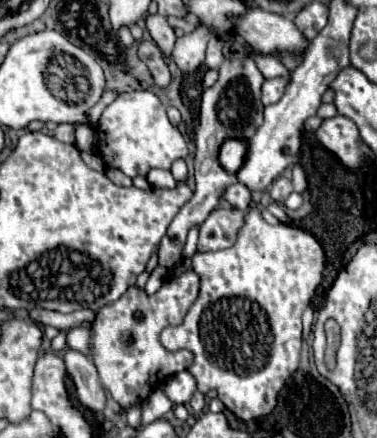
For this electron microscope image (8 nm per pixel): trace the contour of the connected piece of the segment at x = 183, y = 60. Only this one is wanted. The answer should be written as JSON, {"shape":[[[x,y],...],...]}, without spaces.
{"shape":[[[198,26],[192,34],[186,34],[186,36],[176,40],[176,46],[172,50],[172,58],[182,72],[190,74],[190,72],[196,72],[202,66],[208,38],[210,38],[208,28]]]}

